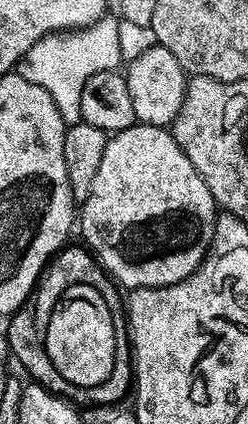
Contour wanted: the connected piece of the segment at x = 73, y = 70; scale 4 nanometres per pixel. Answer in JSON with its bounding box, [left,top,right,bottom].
[18,17,121,124]

